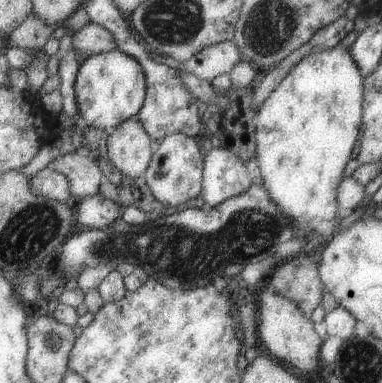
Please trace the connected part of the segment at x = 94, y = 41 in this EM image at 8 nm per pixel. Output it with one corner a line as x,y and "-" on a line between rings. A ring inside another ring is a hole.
91,22
85,24
80,30
74,31
71,36
71,48
77,52
77,55
81,52
96,55
100,52
117,50
117,44
115,44
111,32

